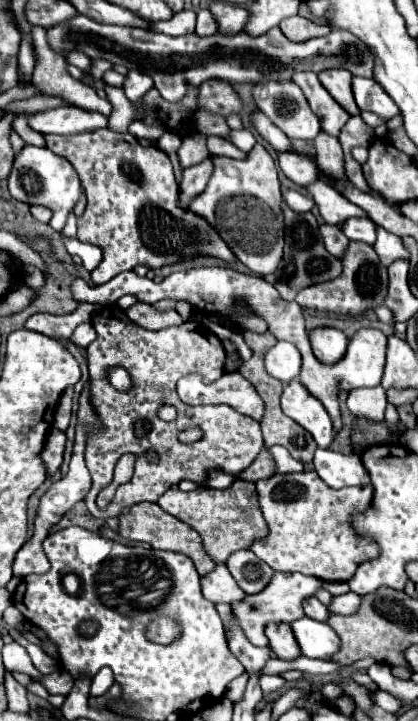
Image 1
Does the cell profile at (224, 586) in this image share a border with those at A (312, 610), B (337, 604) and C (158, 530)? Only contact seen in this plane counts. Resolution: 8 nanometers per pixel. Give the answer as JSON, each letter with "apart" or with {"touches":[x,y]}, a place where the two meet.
{"A":"apart","B":"apart","C":{"touches":[210,571]}}

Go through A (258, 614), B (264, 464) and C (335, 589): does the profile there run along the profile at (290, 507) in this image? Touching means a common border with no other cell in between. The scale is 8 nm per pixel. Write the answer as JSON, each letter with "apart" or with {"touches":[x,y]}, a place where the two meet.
{"A":{"touches":[302,574]},"B":{"touches":[264,478]},"C":{"touches":[336,580]}}

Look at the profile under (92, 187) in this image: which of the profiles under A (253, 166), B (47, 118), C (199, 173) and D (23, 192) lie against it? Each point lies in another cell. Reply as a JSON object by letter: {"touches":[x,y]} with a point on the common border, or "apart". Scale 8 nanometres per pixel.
{"A":{"touches":[215,231]},"B":{"touches":[75,134]},"C":{"touches":[179,199]},"D":{"touches":[70,162]}}

